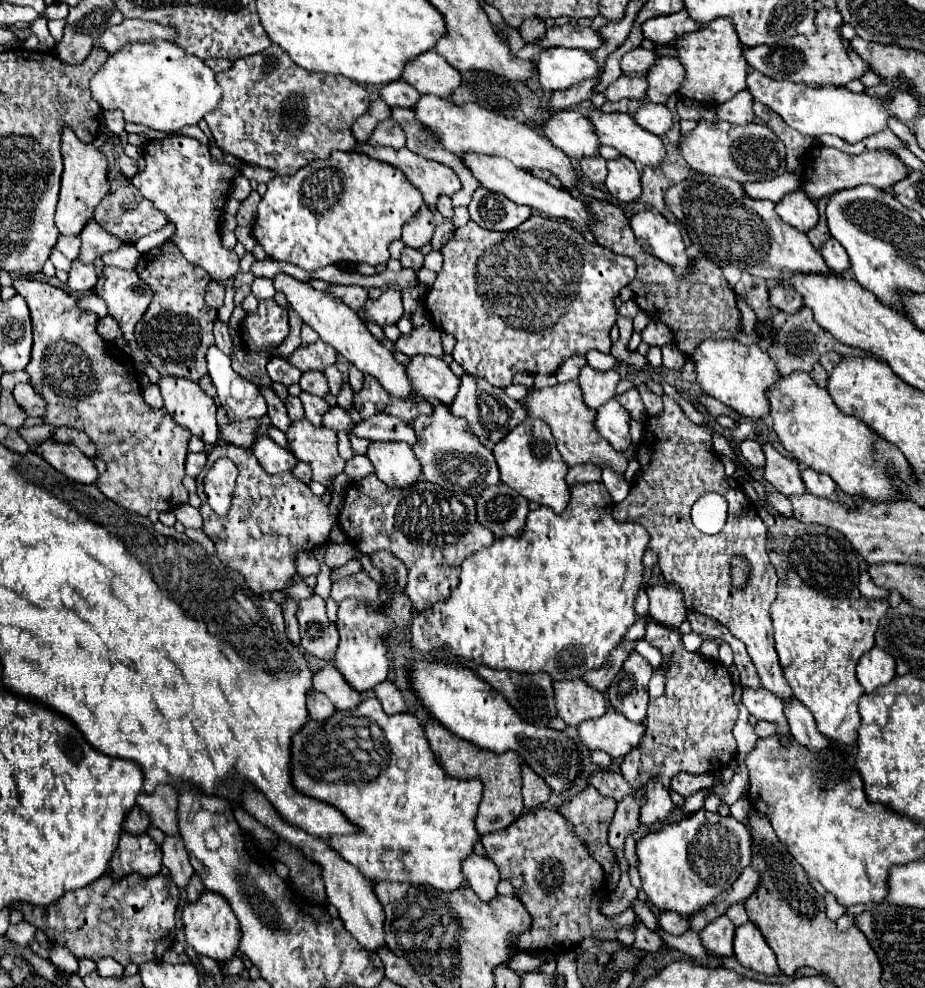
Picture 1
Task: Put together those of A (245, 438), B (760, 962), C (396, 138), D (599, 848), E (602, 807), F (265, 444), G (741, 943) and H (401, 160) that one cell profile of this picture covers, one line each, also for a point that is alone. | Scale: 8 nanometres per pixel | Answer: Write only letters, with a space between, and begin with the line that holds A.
A
B G
C
D E
F
H

